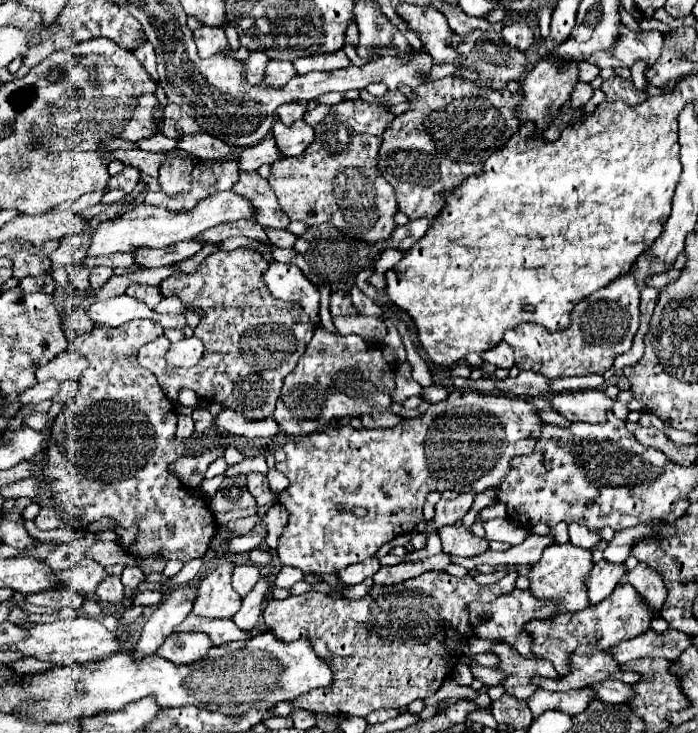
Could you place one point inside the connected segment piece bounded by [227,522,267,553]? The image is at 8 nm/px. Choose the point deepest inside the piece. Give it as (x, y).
(247, 542)

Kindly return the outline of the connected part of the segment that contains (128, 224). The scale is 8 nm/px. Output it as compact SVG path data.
M222 191L222 193L210 195L188 213L172 213L162 207L152 207L152 205L140 203L134 209L124 211L118 219L100 223L100 227L92 235L92 245L88 249L88 255L90 257L92 255L112 255L112 253L120 253L120 251L132 251L136 247L166 247L170 243L194 239L196 235L200 235L202 231L214 227L214 225L220 225L226 221L236 221L242 217L248 219L252 215L254 215L254 211L252 211L250 203L244 197L236 195L234 191Z

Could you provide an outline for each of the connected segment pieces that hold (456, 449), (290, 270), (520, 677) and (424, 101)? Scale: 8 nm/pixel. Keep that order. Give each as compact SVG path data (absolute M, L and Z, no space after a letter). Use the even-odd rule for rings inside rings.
M452 391L448 397L448 415L444 417L432 417L432 421L426 421L422 417L414 417L414 419L402 419L396 427L388 427L388 429L354 429L352 425L344 425L338 429L328 429L324 433L312 433L308 437L296 439L296 441L288 441L284 445L284 453L286 453L286 461L276 463L276 469L280 473L284 473L290 479L290 487L286 491L280 493L280 503L290 511L290 521L280 537L280 545L278 545L278 557L284 565L292 565L292 567L300 567L304 573L318 573L324 577L326 583L332 585L340 585L340 579L334 575L334 571L344 569L352 563L360 563L368 557L372 557L384 543L392 541L398 535L410 533L420 521L422 521L422 505L426 501L426 495L432 491L456 491L456 493L482 493L484 489L492 489L498 487L500 481L508 475L510 471L510 459L516 455L530 455L532 449L536 447L536 441L540 437L540 429L542 429L542 419L538 417L538 411L532 403L524 401L524 399L512 399L506 395L484 395L478 391ZM338 505L342 505L344 509L340 511ZM352 507L366 507L368 515L358 519L350 513Z
M272 261L268 271L264 271L264 281L272 295L284 301L298 303L304 313L312 319L314 327L320 327L320 293L318 289L298 271L296 265Z
M496 643L490 649L496 657L498 663L494 665L496 669L500 669L506 677L500 681L500 685L504 687L504 691L516 699L528 699L538 687L534 687L530 683L530 679L534 675L540 677L552 677L556 679L556 669L550 661L546 659L524 659L522 655L516 655L516 651L504 643Z
M444 77L438 81L418 85L418 89L414 89L406 99L410 103L408 111L398 115L392 121L392 127L384 131L384 143L380 145L378 165L384 179L396 191L398 209L410 221L420 217L432 219L438 215L442 207L440 191L458 187L460 183L464 183L466 177L480 173L484 161L518 131L520 119L516 115L516 107L518 107L520 93L512 95L510 91L480 89L472 81L458 79L458 77Z

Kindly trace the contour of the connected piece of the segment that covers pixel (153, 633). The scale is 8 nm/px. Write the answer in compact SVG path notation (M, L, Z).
M176 587L162 599L160 607L152 613L152 617L144 625L144 631L142 631L140 639L138 639L138 645L132 651L134 657L146 657L146 655L156 653L160 643L192 611L196 591L198 591L196 587Z

